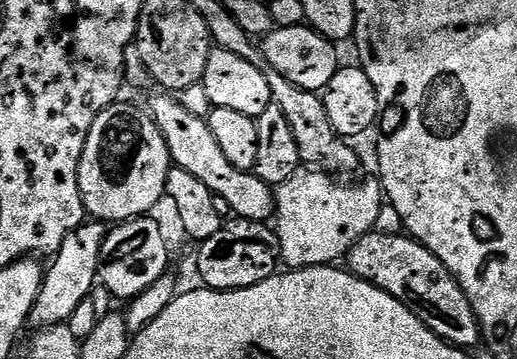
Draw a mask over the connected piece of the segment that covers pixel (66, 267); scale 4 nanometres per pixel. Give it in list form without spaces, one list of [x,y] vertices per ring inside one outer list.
[[[86,221],[63,237],[57,254],[52,256],[50,267],[44,268],[45,280],[41,283],[39,297],[29,314],[28,326],[33,329],[58,327],[68,324],[71,313],[88,299],[94,287],[98,286],[97,270],[101,264],[101,250],[107,234],[107,227],[101,221]]]

